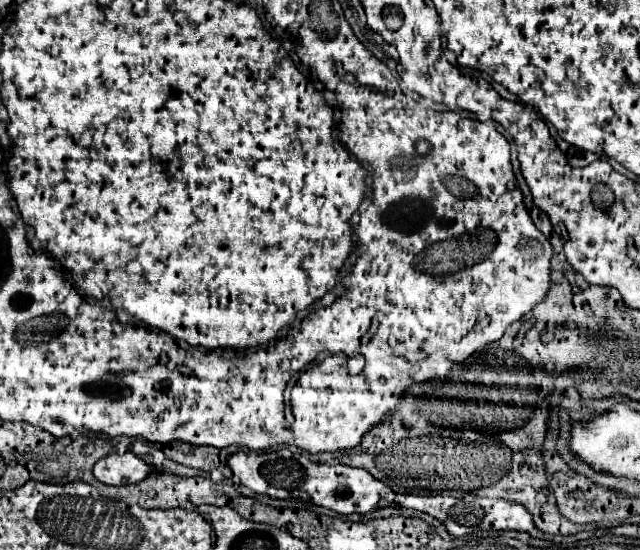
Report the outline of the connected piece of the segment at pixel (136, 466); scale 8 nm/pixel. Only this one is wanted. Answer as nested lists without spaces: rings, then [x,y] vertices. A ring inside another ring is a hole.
[[[126,451],[124,455],[112,453],[94,463],[94,477],[106,485],[122,485],[122,483],[138,483],[148,473],[156,471],[152,465],[138,459],[134,453]]]

